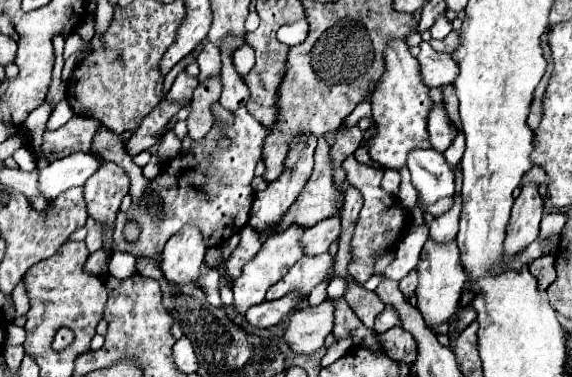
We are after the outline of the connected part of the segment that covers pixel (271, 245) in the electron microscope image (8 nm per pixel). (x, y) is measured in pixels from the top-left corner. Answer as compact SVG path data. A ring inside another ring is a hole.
M292 223L288 229L272 235L260 249L260 253L246 263L246 267L242 269L242 275L234 281L234 307L240 313L246 313L252 305L258 305L264 301L264 293L268 291L268 287L272 287L274 283L278 283L282 279L282 275L286 275L286 271L304 255L304 247L302 247L302 235L304 235L304 227L300 227L298 223Z

